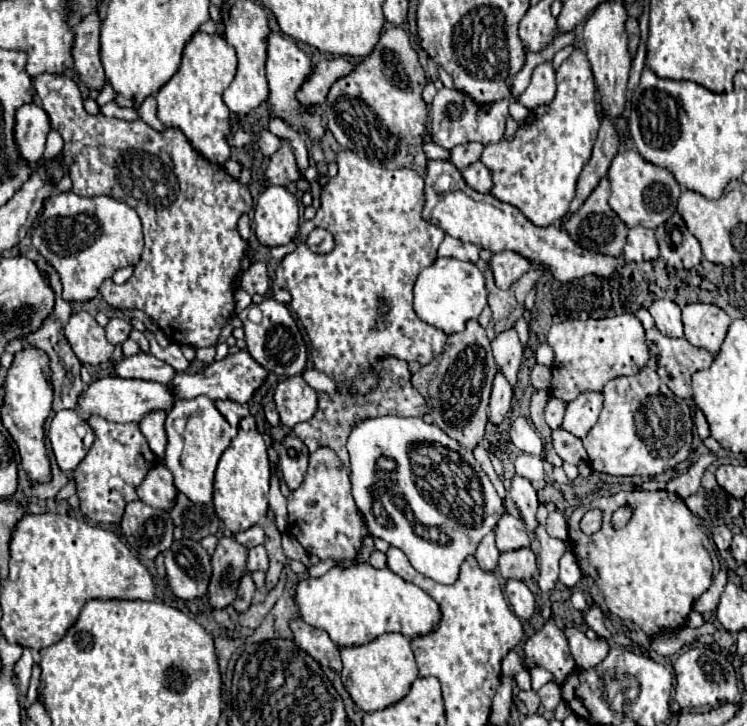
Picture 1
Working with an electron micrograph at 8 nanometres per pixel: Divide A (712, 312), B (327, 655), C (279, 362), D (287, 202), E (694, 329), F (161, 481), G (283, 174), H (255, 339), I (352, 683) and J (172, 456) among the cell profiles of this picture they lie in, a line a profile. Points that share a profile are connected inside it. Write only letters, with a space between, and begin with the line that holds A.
A E
B
C H
D
F
G
I
J

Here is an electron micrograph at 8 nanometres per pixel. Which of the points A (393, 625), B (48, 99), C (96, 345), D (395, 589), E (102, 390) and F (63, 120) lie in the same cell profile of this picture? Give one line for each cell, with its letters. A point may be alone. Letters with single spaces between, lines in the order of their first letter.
A D
B F
C
E

